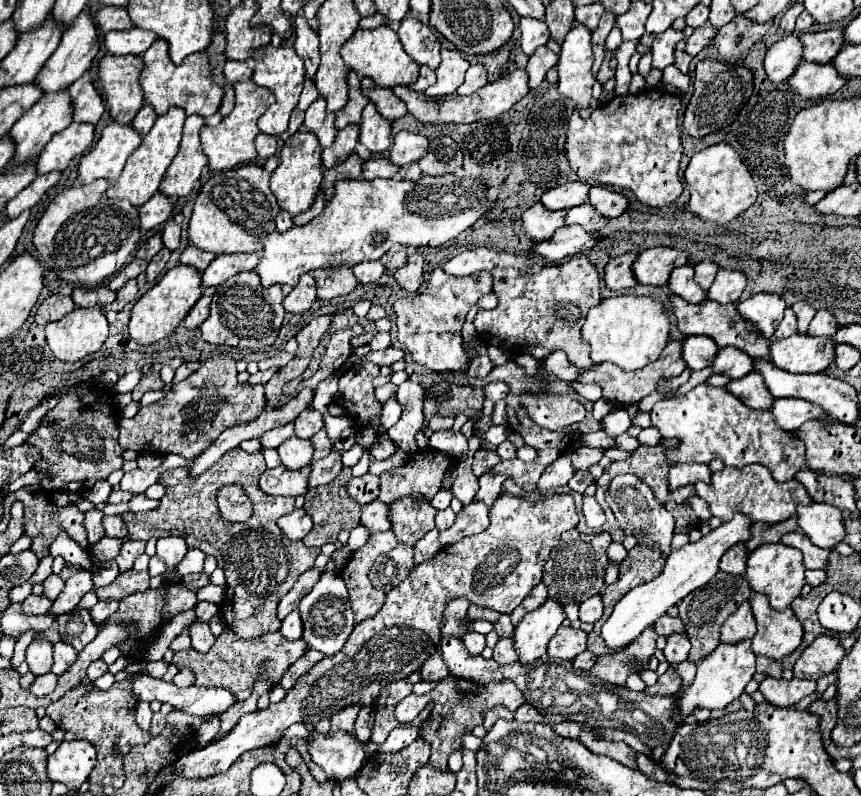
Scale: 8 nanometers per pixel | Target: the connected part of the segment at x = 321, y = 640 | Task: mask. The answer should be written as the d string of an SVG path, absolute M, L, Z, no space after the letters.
M324 572L322 578L316 582L310 594L306 594L298 606L300 618L304 622L304 634L302 640L308 644L308 648L322 652L324 656L332 656L342 650L346 638L350 636L354 628L354 618L352 618L352 608L348 602L348 590L344 580L340 578L340 572Z

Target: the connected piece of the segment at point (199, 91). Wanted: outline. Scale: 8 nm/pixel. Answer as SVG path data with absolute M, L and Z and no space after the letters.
M156 40L144 54L142 54L144 66L140 72L140 84L144 90L144 100L154 106L156 114L162 116L168 112L170 106L180 106L186 110L186 116L198 114L202 118L212 116L220 108L222 100L222 88L210 80L210 66L206 52L190 54L180 66L174 66L168 58L168 42Z

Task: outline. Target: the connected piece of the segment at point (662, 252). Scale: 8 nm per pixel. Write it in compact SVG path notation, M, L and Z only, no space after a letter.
M650 248L638 254L636 262L632 264L632 272L640 284L664 286L668 282L670 272L676 266L686 264L688 256L676 248Z

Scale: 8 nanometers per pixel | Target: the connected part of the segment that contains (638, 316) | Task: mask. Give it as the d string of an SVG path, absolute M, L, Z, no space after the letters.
M612 296L594 306L582 326L582 340L590 344L594 364L612 362L626 372L654 362L668 342L668 316L660 302L638 296Z

